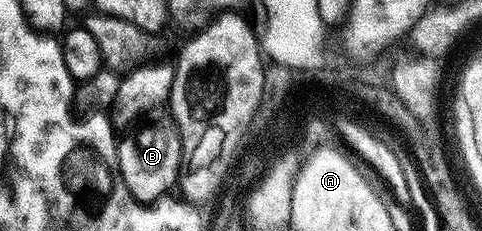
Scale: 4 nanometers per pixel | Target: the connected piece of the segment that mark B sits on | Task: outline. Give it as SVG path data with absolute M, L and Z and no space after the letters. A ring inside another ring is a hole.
M172 121L157 122L154 126L145 126L134 138L121 138L117 143L117 167L131 192L139 202L146 204L156 202L157 199L166 197L169 189L176 187L179 182L179 175L183 169L181 156L181 137L177 135L177 127Z

